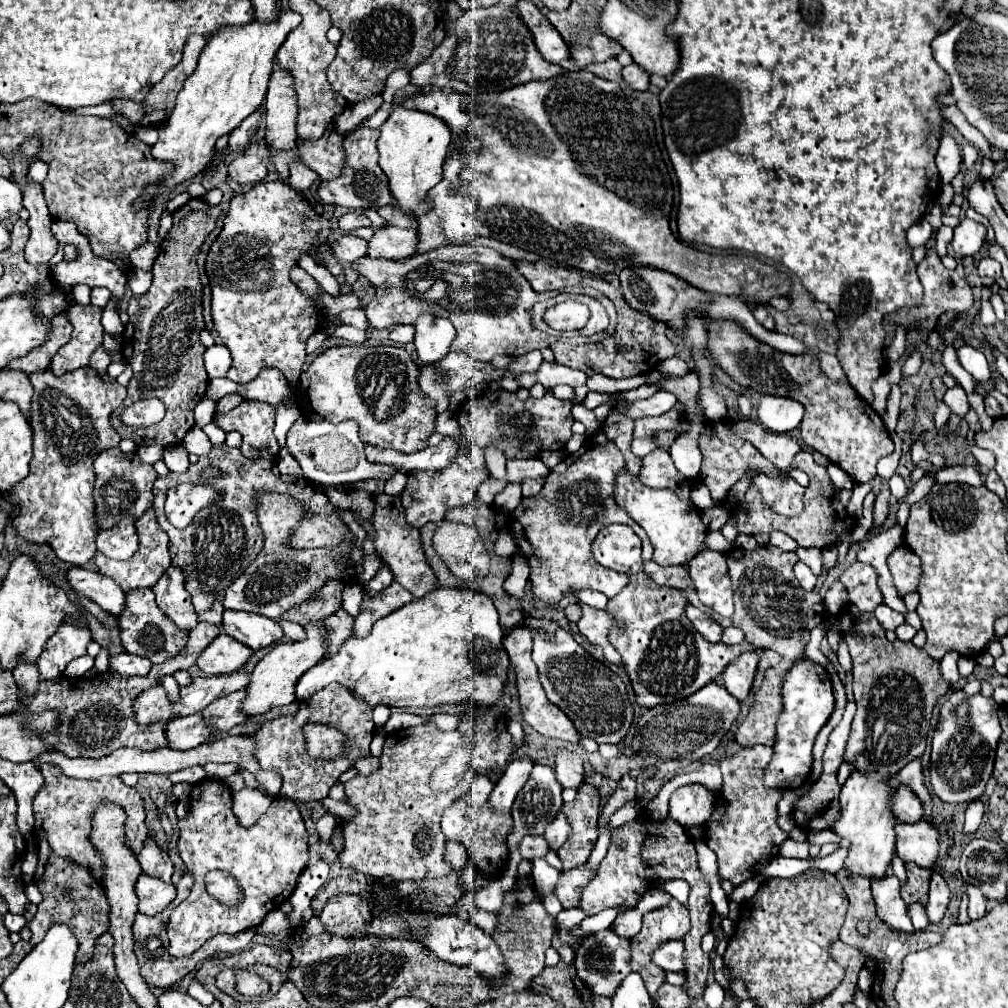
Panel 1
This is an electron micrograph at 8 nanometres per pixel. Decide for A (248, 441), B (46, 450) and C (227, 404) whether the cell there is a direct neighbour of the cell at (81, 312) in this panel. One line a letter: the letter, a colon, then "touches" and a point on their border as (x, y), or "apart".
A: apart
B: touches (66, 371)
C: apart

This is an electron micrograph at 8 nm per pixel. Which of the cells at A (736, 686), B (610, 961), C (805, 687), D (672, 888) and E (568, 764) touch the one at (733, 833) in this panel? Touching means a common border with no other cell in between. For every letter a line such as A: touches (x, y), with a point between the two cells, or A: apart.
A: apart
B: apart
C: touches (765, 770)
D: apart
E: apart

